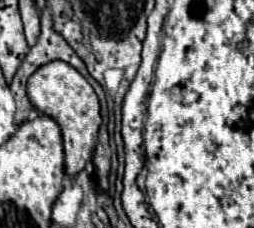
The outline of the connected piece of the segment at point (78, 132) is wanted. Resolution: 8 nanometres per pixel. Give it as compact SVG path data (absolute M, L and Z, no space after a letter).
M52 61L40 67L28 79L28 97L30 97L30 103L38 109L38 113L52 117L62 129L64 153L66 153L66 161L64 161L66 175L76 177L84 169L86 161L90 161L90 157L94 155L94 149L98 143L98 131L102 125L100 103L92 85L68 63Z

